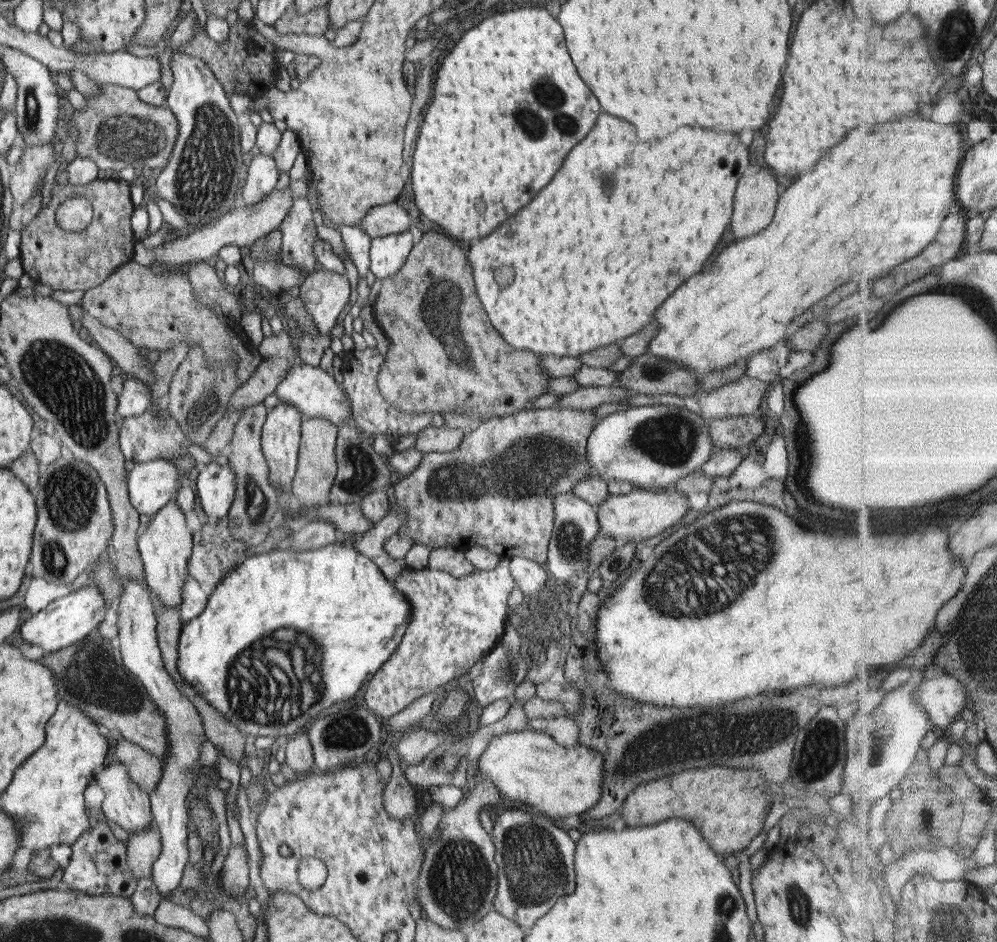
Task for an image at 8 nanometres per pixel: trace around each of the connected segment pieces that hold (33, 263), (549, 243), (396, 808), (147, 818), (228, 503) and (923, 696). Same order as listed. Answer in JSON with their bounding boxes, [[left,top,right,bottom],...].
[[20,179,136,290],[468,114,750,357],[383,761,418,822],[94,762,152,836],[195,461,236,519],[917,676,972,730]]

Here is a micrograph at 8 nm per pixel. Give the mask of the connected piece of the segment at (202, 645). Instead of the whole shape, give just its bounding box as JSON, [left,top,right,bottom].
[176,543,410,740]

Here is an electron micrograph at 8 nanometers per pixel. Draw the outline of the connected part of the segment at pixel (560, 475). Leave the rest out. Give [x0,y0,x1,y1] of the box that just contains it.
[395,409,596,563]

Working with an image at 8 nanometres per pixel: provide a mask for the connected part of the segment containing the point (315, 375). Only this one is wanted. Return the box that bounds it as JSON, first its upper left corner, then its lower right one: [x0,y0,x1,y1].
[276,362,350,426]

